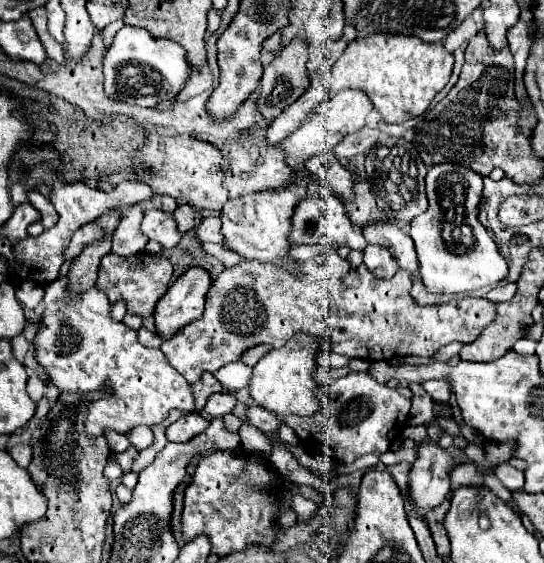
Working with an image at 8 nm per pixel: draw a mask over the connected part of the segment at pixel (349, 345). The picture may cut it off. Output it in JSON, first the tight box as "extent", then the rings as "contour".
{"extent":[160,249,496,383],"contour":[[[336,249],[326,251],[310,261],[298,263],[298,269],[300,269],[298,273],[290,273],[280,265],[260,263],[260,261],[242,261],[230,269],[224,269],[206,295],[204,315],[198,321],[186,325],[180,333],[174,335],[174,339],[162,343],[160,349],[166,355],[166,361],[180,375],[184,375],[188,383],[196,383],[204,371],[216,371],[236,361],[246,349],[260,343],[282,347],[298,331],[322,337],[324,351],[334,351],[348,357],[362,357],[374,361],[390,361],[394,357],[406,357],[406,355],[430,357],[442,345],[448,345],[452,341],[472,343],[496,317],[496,303],[486,297],[462,297],[432,307],[418,305],[410,295],[412,275],[402,269],[392,279],[378,279],[366,269],[366,265],[360,265],[358,267],[362,281],[360,287],[346,289],[342,285],[342,277],[350,269],[350,263],[348,259],[340,257]]]}

